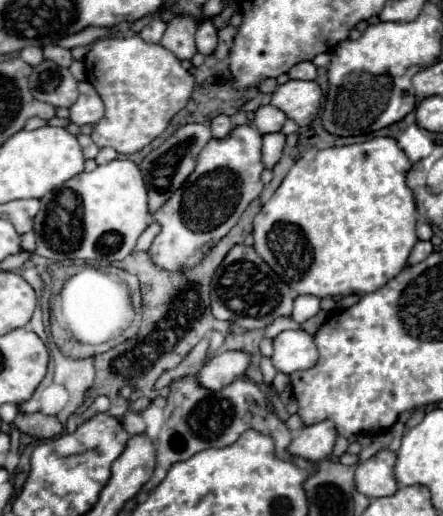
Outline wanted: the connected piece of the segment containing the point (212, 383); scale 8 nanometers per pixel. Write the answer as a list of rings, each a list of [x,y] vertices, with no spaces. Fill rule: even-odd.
[[[242,351],[218,353],[216,357],[212,357],[202,365],[202,369],[196,375],[196,381],[204,389],[220,391],[226,385],[230,385],[236,377],[244,375],[248,363],[250,363],[248,353],[242,353]]]

